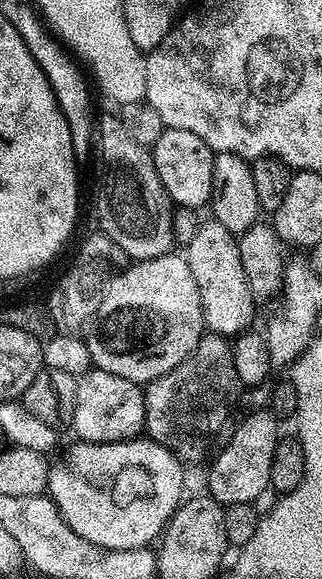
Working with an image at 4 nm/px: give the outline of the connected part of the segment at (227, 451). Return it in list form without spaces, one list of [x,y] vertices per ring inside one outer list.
[[[270,412],[251,413],[235,429],[227,446],[215,457],[211,474],[207,477],[209,496],[226,507],[233,503],[255,503],[263,492],[268,492],[273,467],[273,451],[281,440],[276,418]]]

